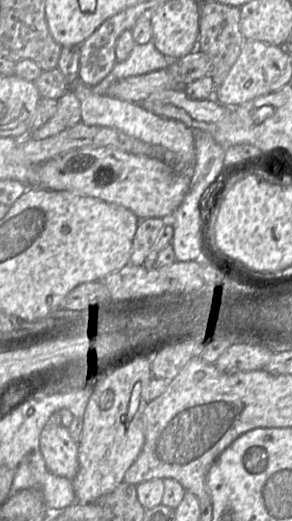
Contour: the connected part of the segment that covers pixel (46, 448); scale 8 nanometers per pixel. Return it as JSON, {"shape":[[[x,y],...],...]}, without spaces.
{"shape":[[[47,423],[40,434],[40,451],[48,471],[70,480],[75,478],[79,470],[78,443],[72,439],[68,428]]]}

